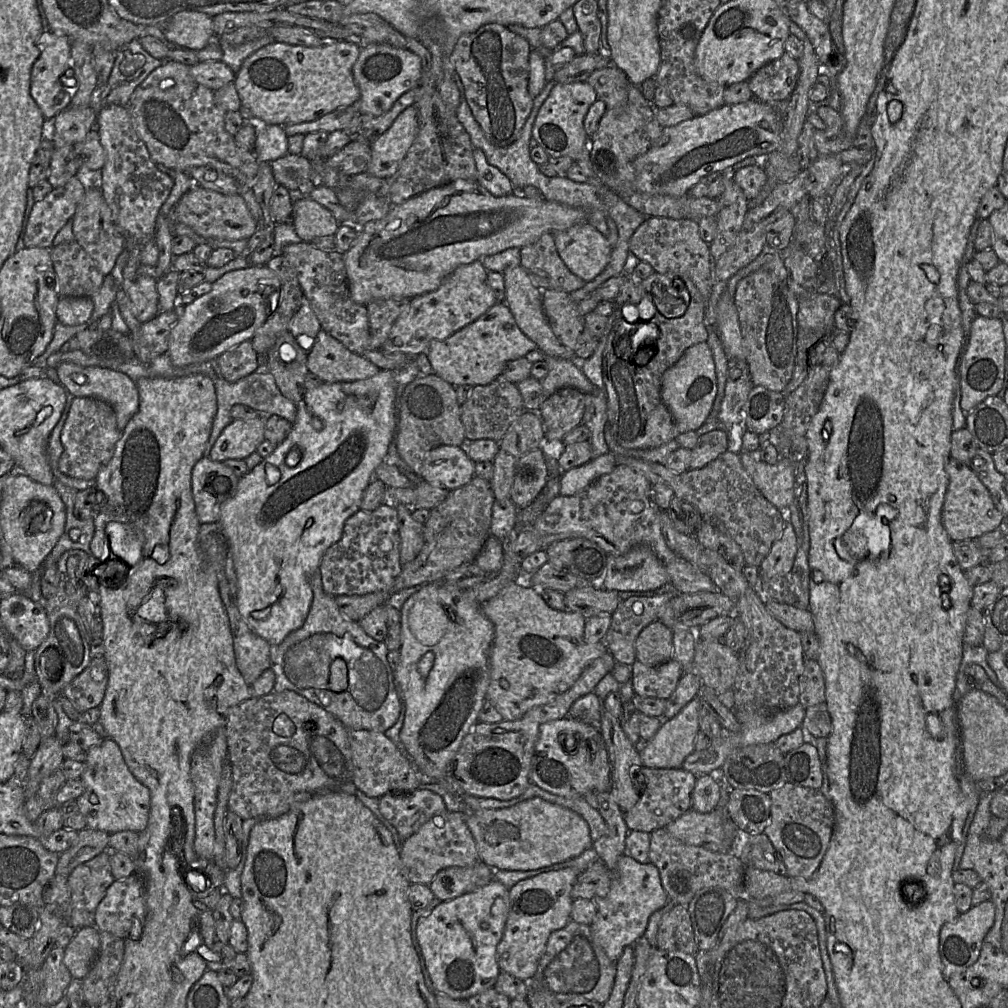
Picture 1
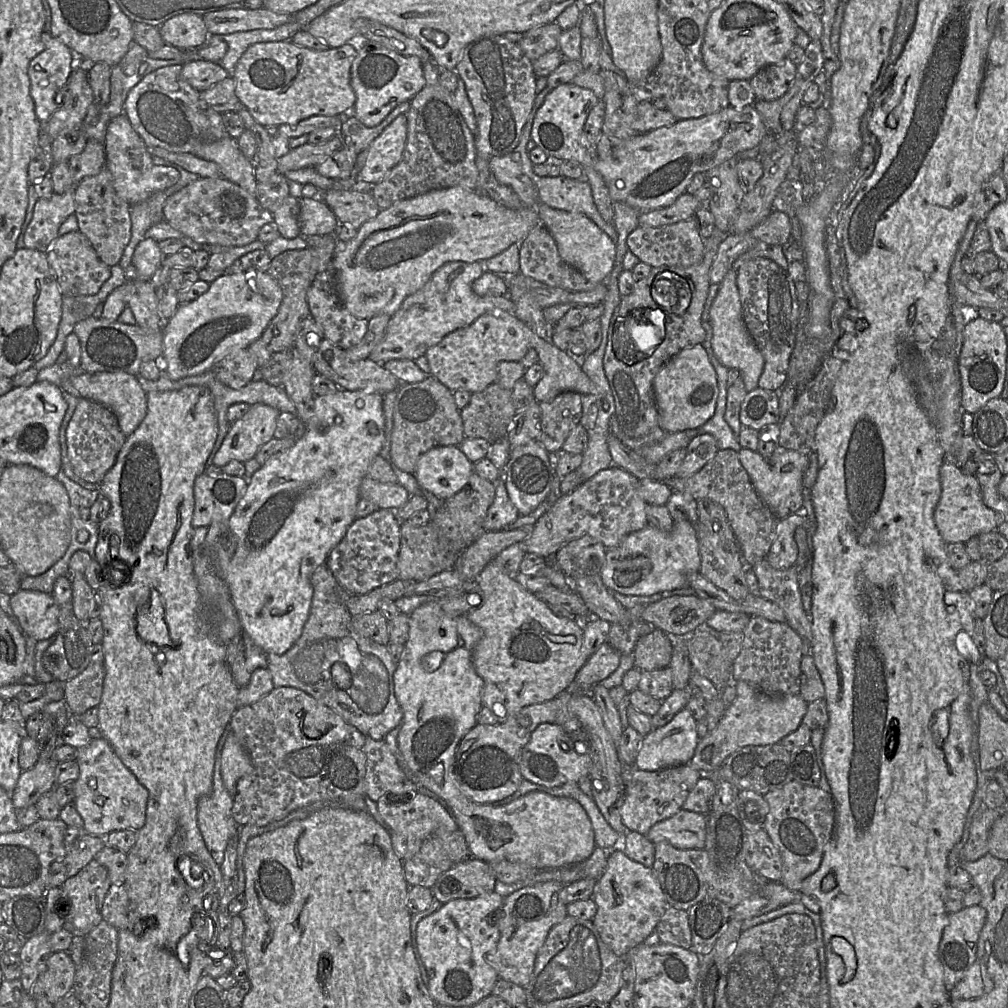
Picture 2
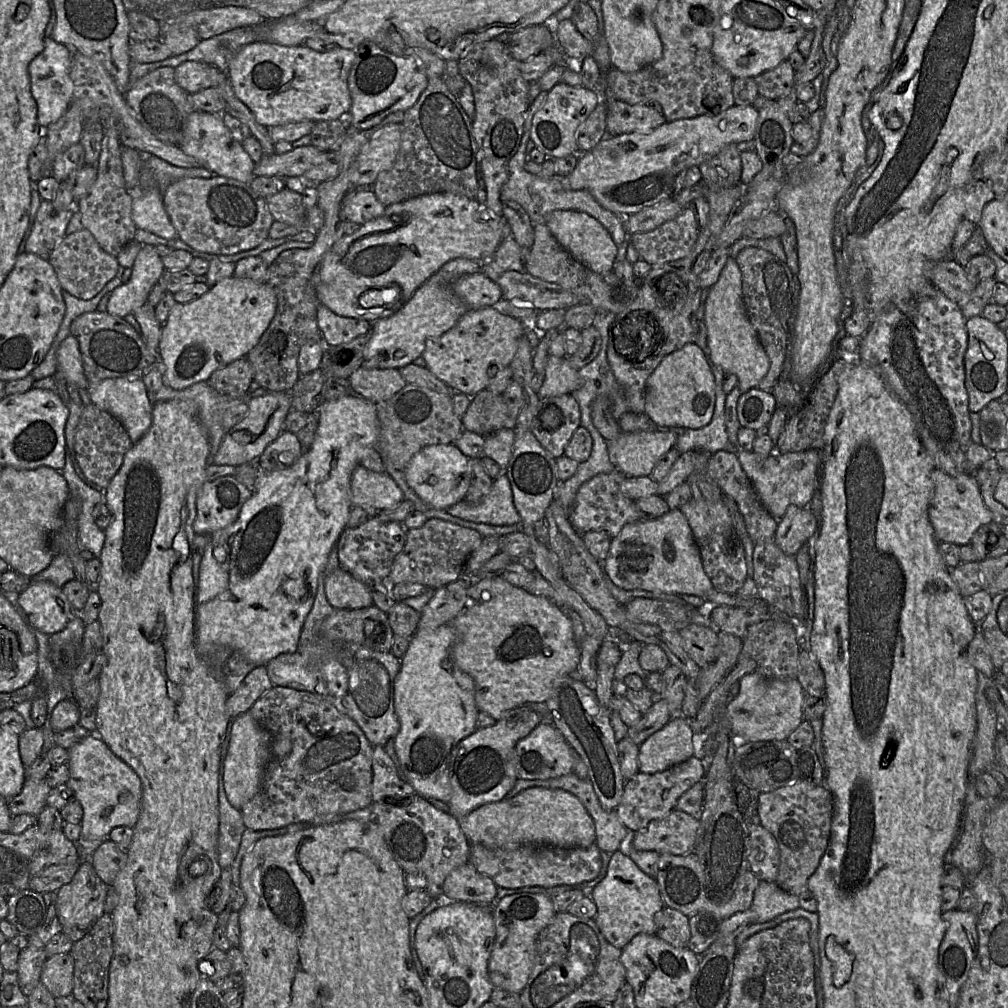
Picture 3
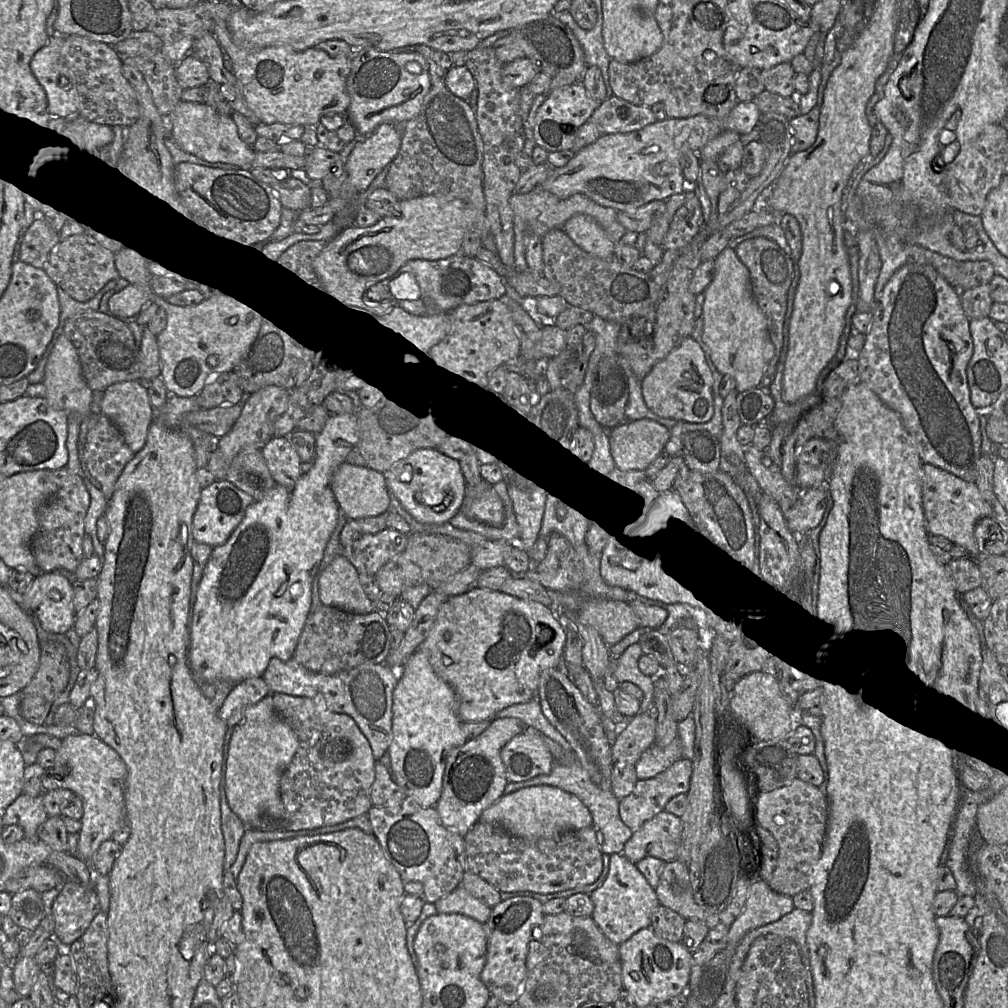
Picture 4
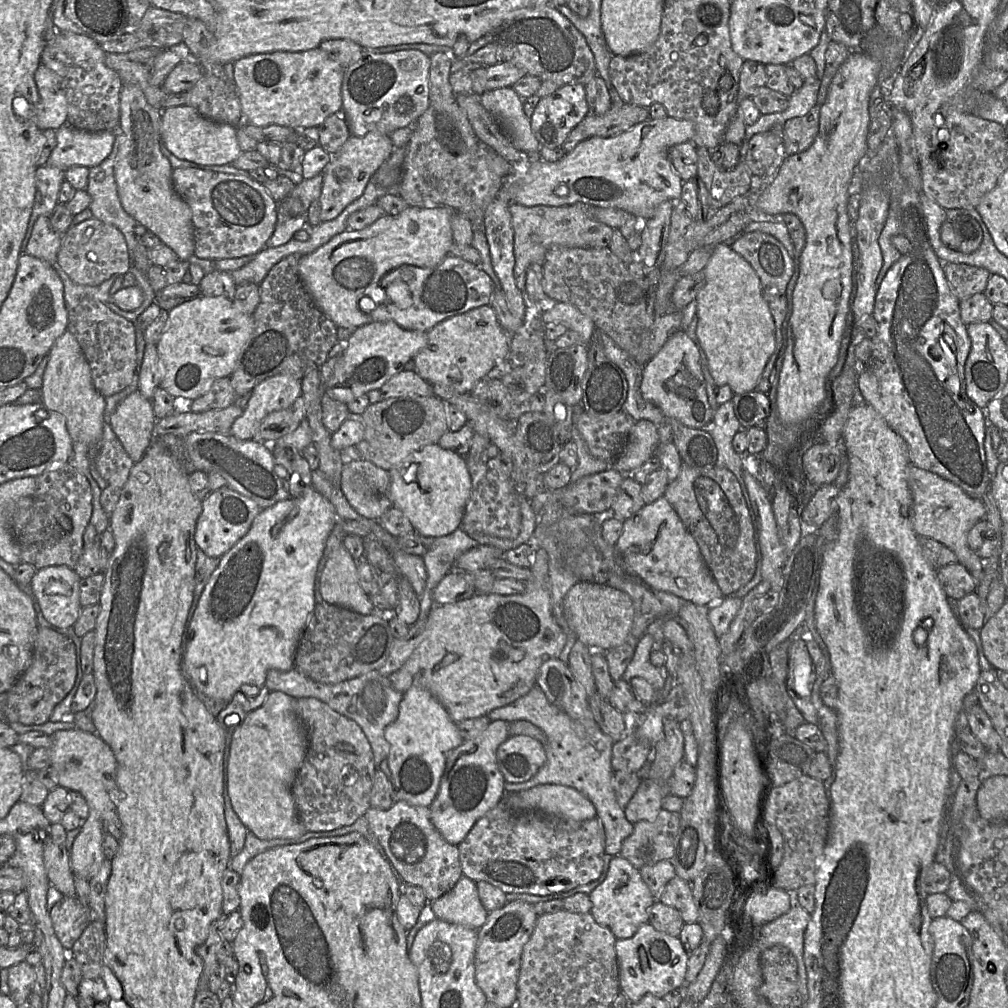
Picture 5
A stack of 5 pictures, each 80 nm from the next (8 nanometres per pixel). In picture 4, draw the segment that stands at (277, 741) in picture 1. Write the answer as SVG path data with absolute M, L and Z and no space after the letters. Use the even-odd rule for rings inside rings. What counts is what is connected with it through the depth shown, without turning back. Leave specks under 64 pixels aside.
M270 694L276 712L295 732L299 744L280 781L283 816L261 817L257 819L255 828L309 830L340 824L367 814L372 806L371 787L375 779L376 759L367 738L353 718L328 709L321 695Z

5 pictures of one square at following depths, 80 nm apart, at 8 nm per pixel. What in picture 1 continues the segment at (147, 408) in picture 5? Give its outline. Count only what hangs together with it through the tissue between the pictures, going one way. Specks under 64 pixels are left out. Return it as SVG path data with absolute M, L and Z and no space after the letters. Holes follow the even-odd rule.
M63 362L56 368L60 383L75 397L95 397L109 403L116 413L117 425L121 432L139 408L139 392L136 383L126 374L99 366L83 367Z

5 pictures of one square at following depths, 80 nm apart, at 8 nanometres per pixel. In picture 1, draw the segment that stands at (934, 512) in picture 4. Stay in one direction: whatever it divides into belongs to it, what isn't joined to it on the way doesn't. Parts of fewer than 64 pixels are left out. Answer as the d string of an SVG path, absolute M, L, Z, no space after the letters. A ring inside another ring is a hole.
M950 457L946 462L946 472L948 486L941 520L952 541L977 539L996 529L1004 529L1004 516L997 510L990 492L968 464Z

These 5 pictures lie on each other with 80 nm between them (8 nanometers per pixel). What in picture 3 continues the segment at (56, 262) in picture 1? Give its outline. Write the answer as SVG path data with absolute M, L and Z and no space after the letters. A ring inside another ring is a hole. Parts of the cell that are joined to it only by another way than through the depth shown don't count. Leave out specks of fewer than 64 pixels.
M86 228L66 234L51 252L48 261L53 266L62 289L84 300L94 298L115 277L120 266L117 257L104 251Z

